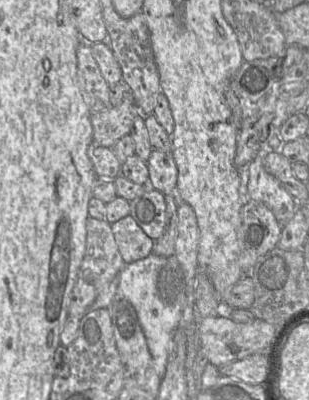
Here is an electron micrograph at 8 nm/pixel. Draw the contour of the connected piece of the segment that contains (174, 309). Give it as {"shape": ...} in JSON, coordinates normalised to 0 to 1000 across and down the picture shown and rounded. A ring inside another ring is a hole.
{"shape":[[[489,633],[472,645],[408,660],[288,768],[288,780],[320,770],[353,773],[372,735],[417,753],[440,775],[498,923],[524,950],[540,920],[560,835],[579,818],[589,790],[599,723],[599,693],[573,643],[528,643]]]}

